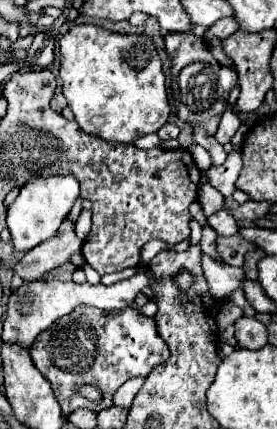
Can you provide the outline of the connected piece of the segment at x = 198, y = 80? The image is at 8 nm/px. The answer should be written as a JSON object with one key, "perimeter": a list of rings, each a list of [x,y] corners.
{"perimeter":[[[189,32],[167,34],[165,50],[171,60],[171,90],[177,106],[177,116],[193,128],[203,128],[209,136],[213,136],[225,110],[229,92],[237,84],[237,72],[233,68],[221,66],[209,52],[209,46],[199,36]]]}

